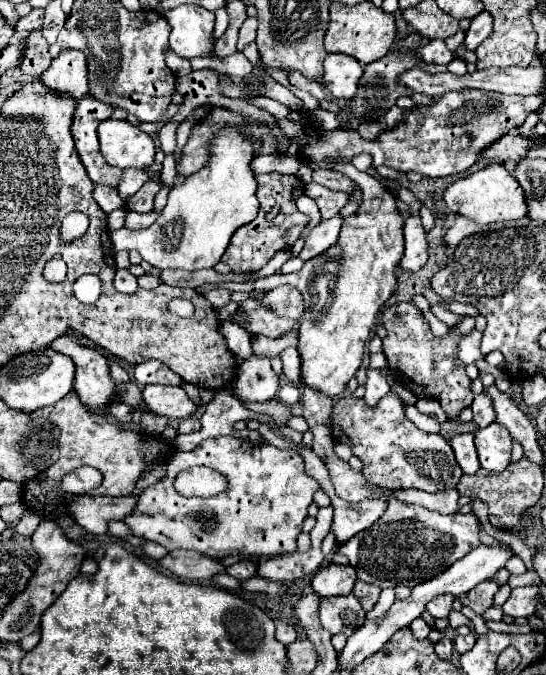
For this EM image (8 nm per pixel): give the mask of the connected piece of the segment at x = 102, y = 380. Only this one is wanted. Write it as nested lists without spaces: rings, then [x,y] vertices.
[[[71,332],[55,338],[51,348],[75,362],[77,372],[73,388],[89,410],[101,410],[115,398],[115,382],[109,374],[107,360],[99,350],[81,346]]]

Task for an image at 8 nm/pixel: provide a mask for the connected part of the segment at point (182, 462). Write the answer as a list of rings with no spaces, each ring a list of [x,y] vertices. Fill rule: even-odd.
[[[219,436],[207,438],[191,452],[175,452],[169,466],[167,476],[157,484],[149,486],[147,492],[139,496],[137,508],[133,514],[125,518],[135,536],[143,536],[145,540],[159,542],[167,550],[197,550],[211,558],[223,558],[233,552],[239,554],[255,554],[255,556],[271,556],[285,554],[297,550],[297,536],[301,534],[303,520],[307,516],[307,508],[313,502],[313,494],[319,490],[319,484],[309,478],[303,470],[303,458],[295,450],[279,450],[271,444],[253,444],[251,440],[243,440],[237,436]],[[189,466],[209,466],[229,480],[227,492],[213,498],[185,498],[177,494],[173,488],[175,476]]]

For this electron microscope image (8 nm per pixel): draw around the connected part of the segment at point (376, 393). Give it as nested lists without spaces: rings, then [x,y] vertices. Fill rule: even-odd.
[[[369,368],[367,370],[367,384],[365,384],[367,392],[365,392],[363,400],[365,400],[365,404],[369,408],[375,408],[375,404],[379,404],[379,400],[383,396],[387,396],[387,392],[391,392],[385,376],[387,376],[387,370],[385,368],[381,368],[381,370],[371,370]]]

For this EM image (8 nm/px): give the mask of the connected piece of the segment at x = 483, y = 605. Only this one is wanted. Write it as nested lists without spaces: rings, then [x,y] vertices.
[[[486,580],[473,590],[459,597],[463,606],[469,606],[471,610],[475,610],[477,614],[483,614],[493,603],[493,594],[499,590],[499,586],[493,581]]]

